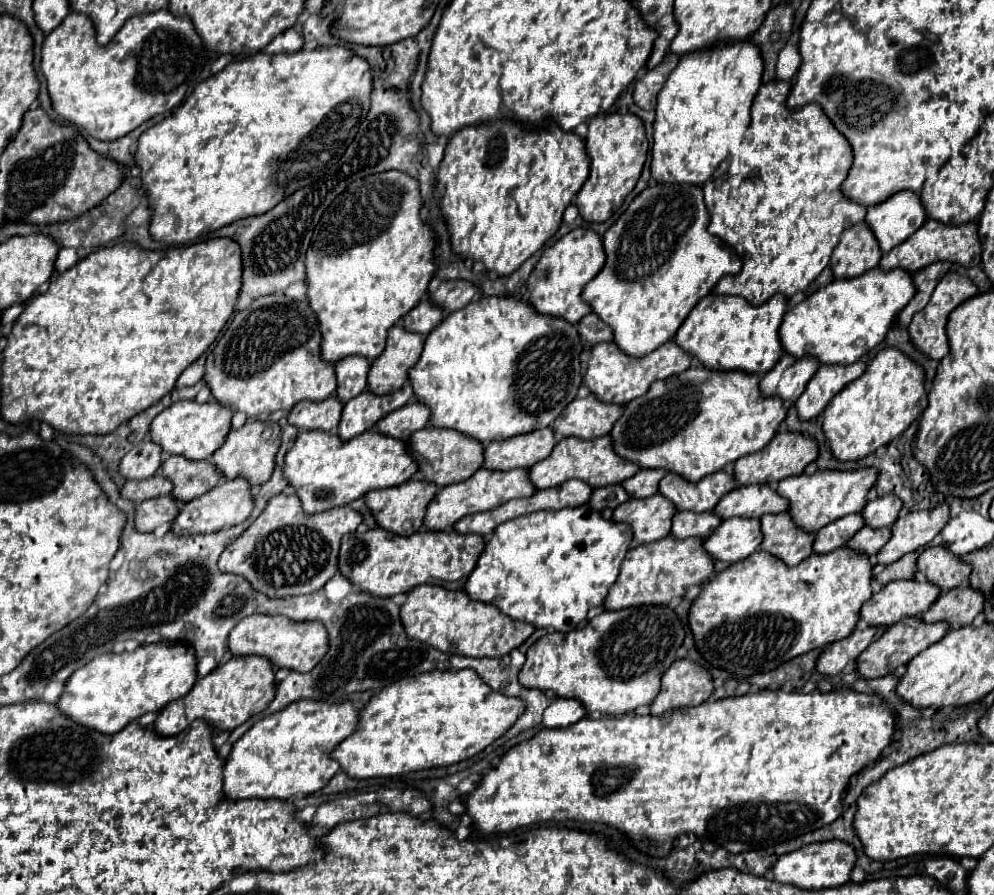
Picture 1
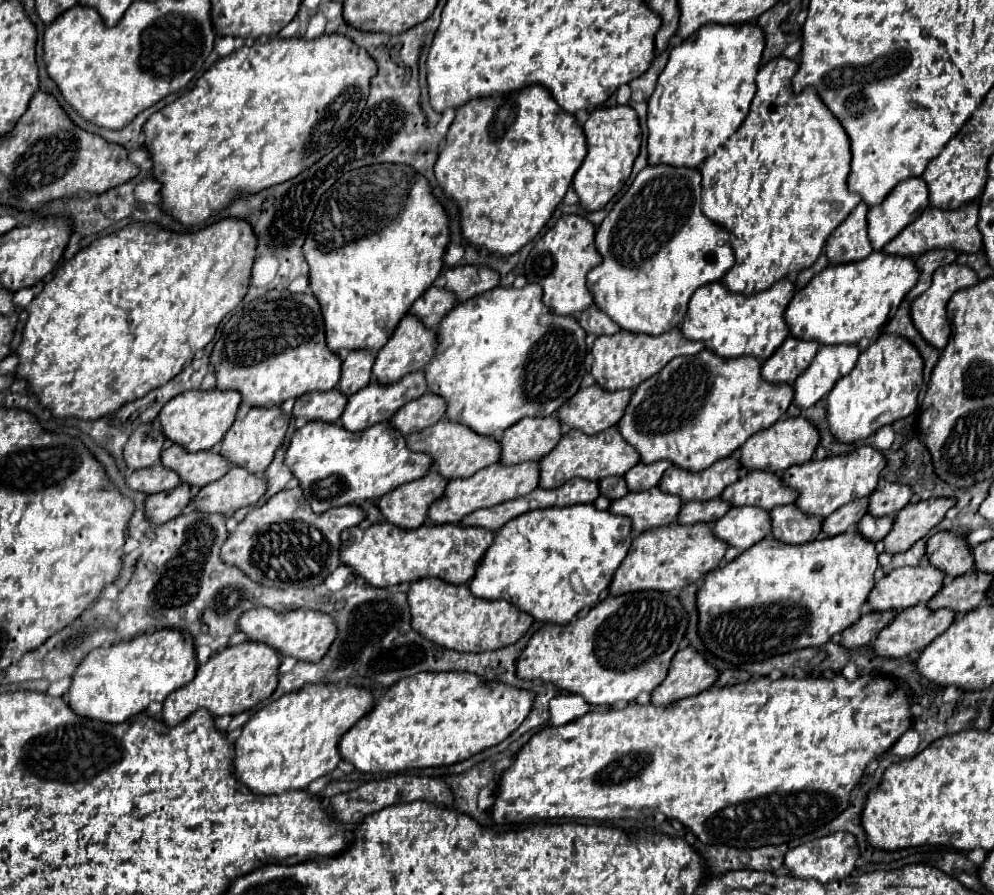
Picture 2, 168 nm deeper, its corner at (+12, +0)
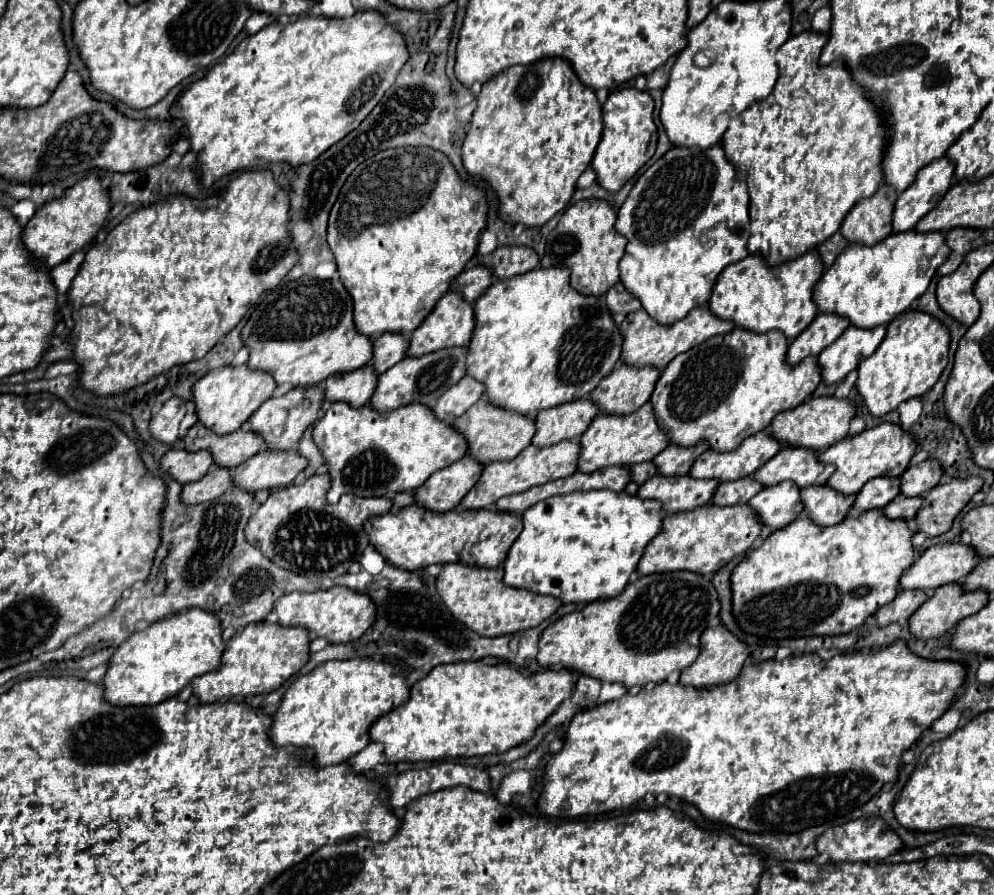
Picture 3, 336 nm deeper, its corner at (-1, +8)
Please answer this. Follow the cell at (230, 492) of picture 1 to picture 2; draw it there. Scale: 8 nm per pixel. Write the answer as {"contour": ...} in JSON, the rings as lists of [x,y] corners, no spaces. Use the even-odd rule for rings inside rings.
{"contour":[[[230,467],[230,471],[224,477],[202,487],[192,497],[192,507],[200,513],[230,515],[242,507],[256,505],[264,491],[264,477],[252,475],[242,467]]]}

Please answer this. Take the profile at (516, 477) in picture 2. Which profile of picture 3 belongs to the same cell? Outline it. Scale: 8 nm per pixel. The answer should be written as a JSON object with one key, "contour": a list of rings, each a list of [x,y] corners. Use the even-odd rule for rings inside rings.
{"contour":[[[563,441],[563,443],[557,443],[557,445],[549,445],[549,447],[529,445],[515,459],[489,463],[485,467],[481,479],[475,483],[475,487],[461,501],[461,507],[465,507],[465,509],[485,509],[489,505],[495,505],[495,501],[505,497],[505,495],[521,493],[527,487],[541,485],[541,483],[561,479],[561,477],[569,477],[571,473],[577,471],[577,459],[579,459],[579,443],[577,441]]]}

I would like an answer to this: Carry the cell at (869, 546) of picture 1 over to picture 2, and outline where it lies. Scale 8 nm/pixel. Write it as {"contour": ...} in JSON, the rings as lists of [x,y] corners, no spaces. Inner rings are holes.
{"contour":[[[864,515],[862,521],[856,525],[856,531],[858,531],[864,539],[868,539],[868,541],[872,541],[872,543],[884,539],[890,529],[892,529],[892,519],[890,519],[890,517]]]}

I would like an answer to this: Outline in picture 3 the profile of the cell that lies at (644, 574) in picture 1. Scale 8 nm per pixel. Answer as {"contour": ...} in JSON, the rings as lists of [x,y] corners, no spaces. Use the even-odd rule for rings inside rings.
{"contour":[[[707,503],[693,511],[667,515],[663,519],[663,531],[647,545],[637,571],[639,575],[651,575],[687,569],[701,575],[713,575],[731,559],[743,555],[761,535],[761,529],[763,525],[759,525],[759,517],[755,517],[755,511],[749,505],[717,507]]]}

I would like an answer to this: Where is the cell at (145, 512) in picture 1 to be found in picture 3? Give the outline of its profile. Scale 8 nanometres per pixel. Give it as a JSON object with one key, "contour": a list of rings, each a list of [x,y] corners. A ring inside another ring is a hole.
{"contour":[[[215,465],[203,479],[183,485],[181,497],[183,497],[185,503],[193,503],[195,505],[195,503],[211,501],[211,499],[223,495],[229,489],[233,489],[233,485],[231,485],[231,471]]]}

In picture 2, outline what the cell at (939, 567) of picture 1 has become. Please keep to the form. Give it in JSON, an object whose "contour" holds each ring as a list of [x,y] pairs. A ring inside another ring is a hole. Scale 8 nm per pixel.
{"contour":[[[936,533],[926,541],[926,557],[932,567],[948,577],[960,577],[974,567],[972,553],[962,537],[952,533]]]}

